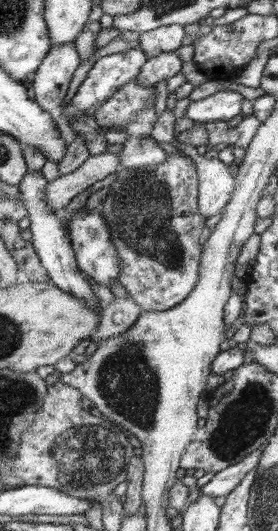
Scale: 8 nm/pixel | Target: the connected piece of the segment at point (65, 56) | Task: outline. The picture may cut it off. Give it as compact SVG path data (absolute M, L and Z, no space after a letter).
M71 42L51 47L49 54L43 59L42 66L34 72L35 101L56 121L67 145L74 140L75 129L67 121L61 104L67 97L67 90L79 65L81 58L75 50L75 43Z

